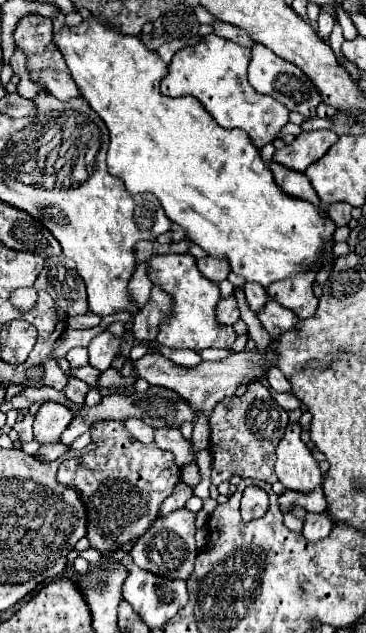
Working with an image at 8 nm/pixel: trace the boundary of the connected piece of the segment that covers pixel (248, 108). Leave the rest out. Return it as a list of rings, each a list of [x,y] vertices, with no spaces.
[[[207,35],[207,37],[203,37],[201,43],[197,43],[193,47],[185,47],[173,55],[173,59],[169,63],[169,75],[161,81],[161,93],[167,97],[193,95],[195,99],[199,99],[199,103],[203,103],[203,109],[217,121],[217,125],[221,125],[223,129],[239,127],[249,135],[249,139],[253,141],[255,147],[263,147],[263,145],[267,145],[279,137],[279,131],[289,121],[289,109],[283,103],[279,103],[277,99],[257,93],[249,85],[249,81],[247,81],[249,59],[251,59],[251,49],[241,47],[237,43],[231,43],[231,41],[217,37],[217,35]]]

